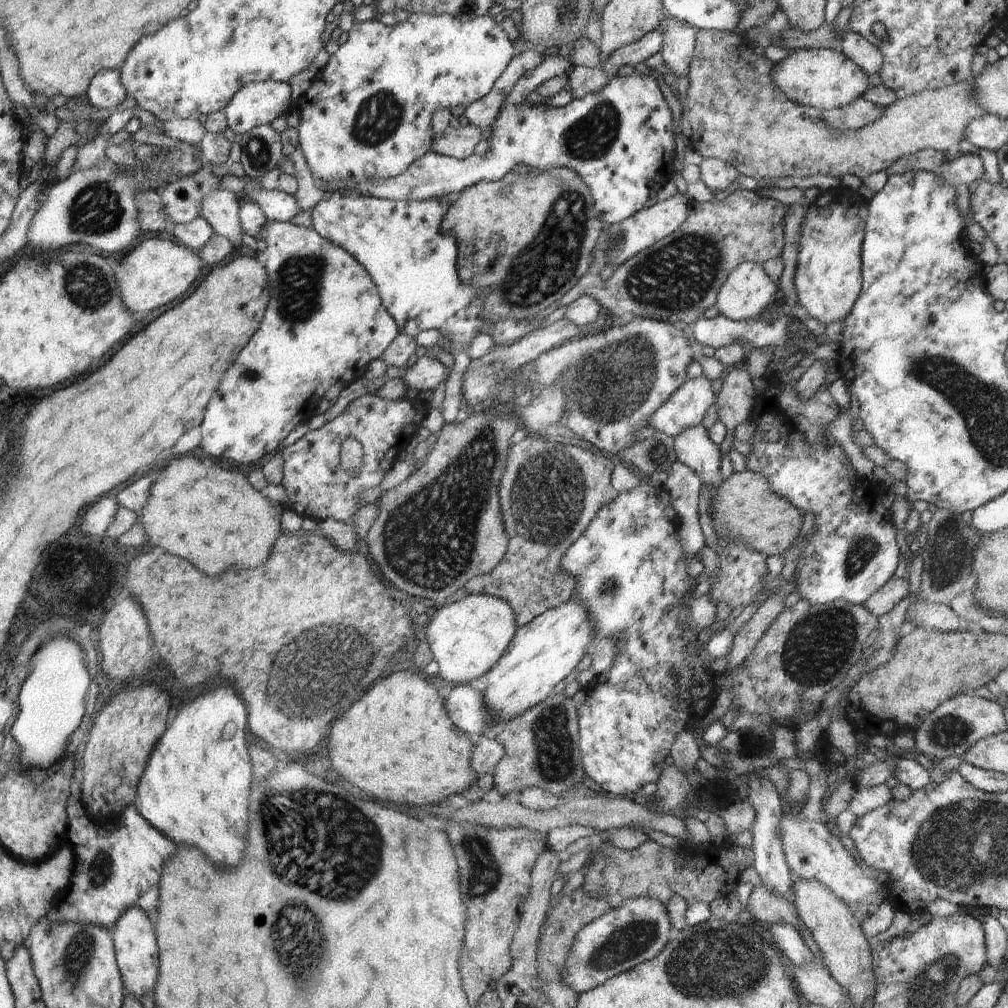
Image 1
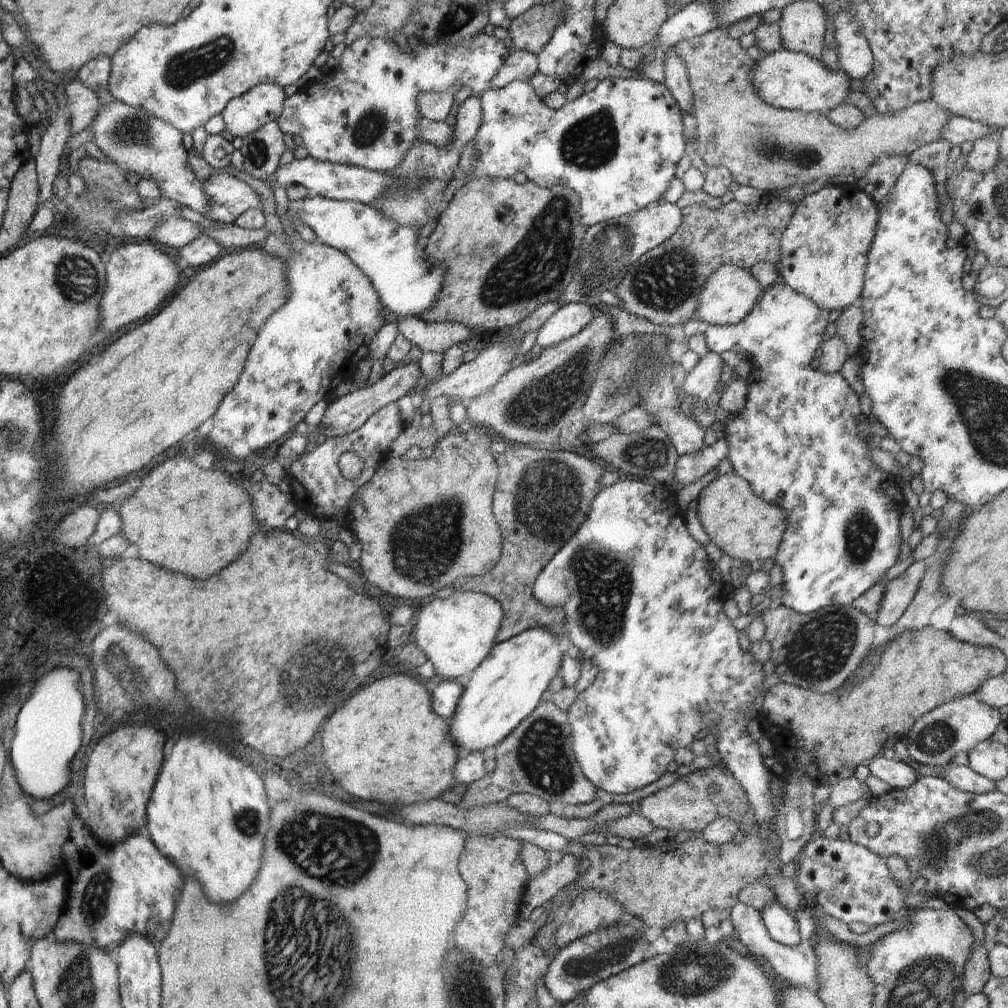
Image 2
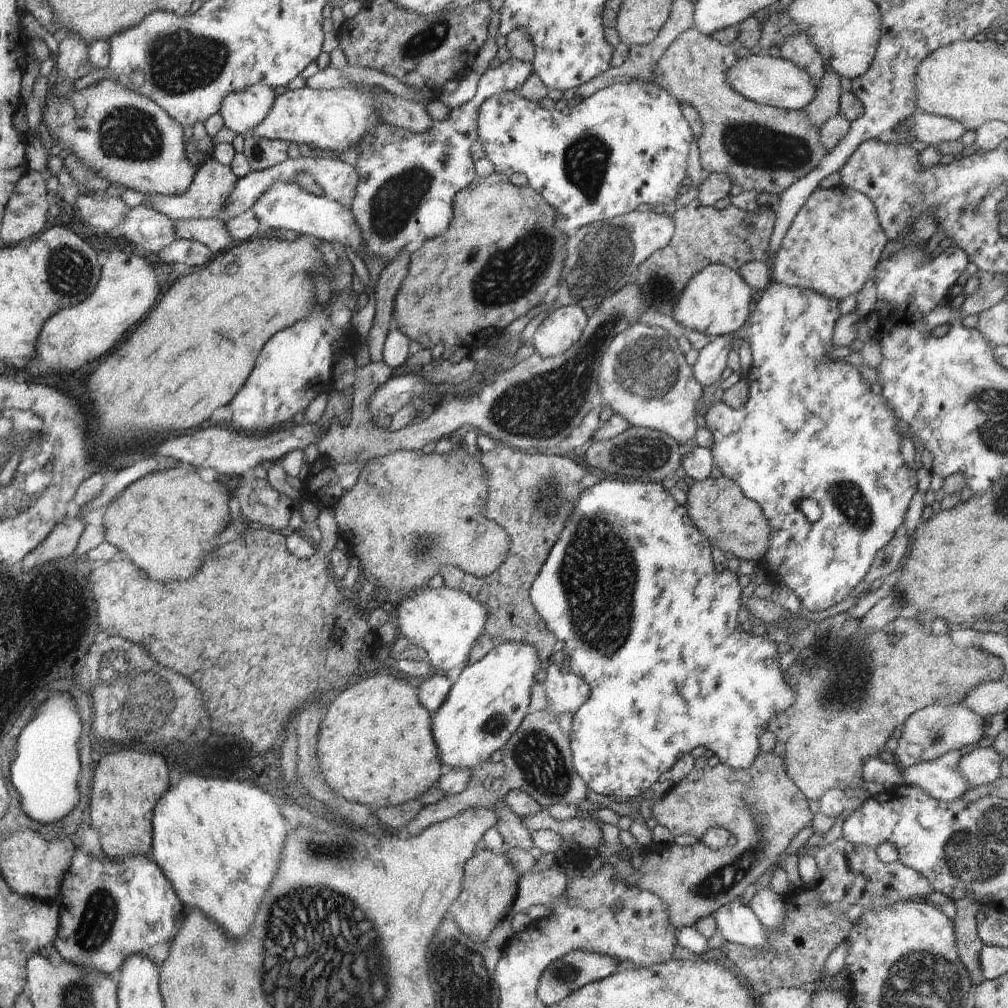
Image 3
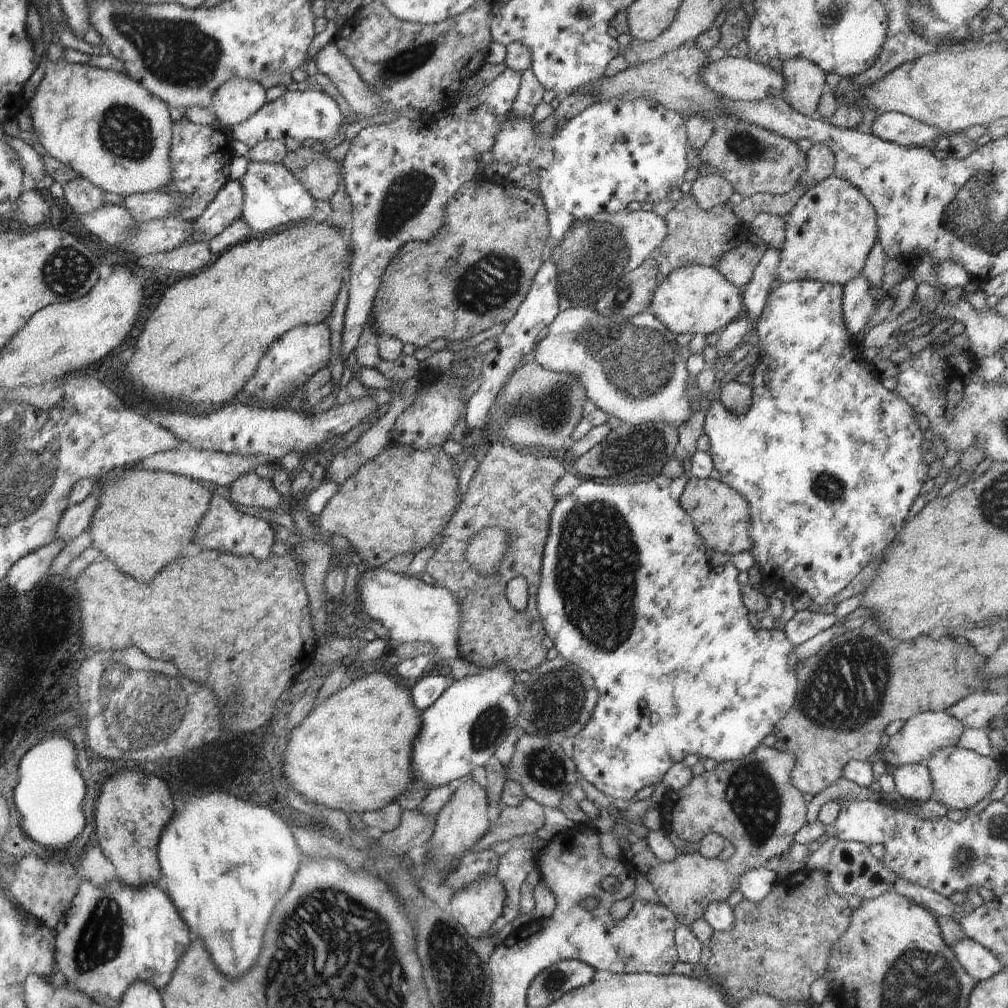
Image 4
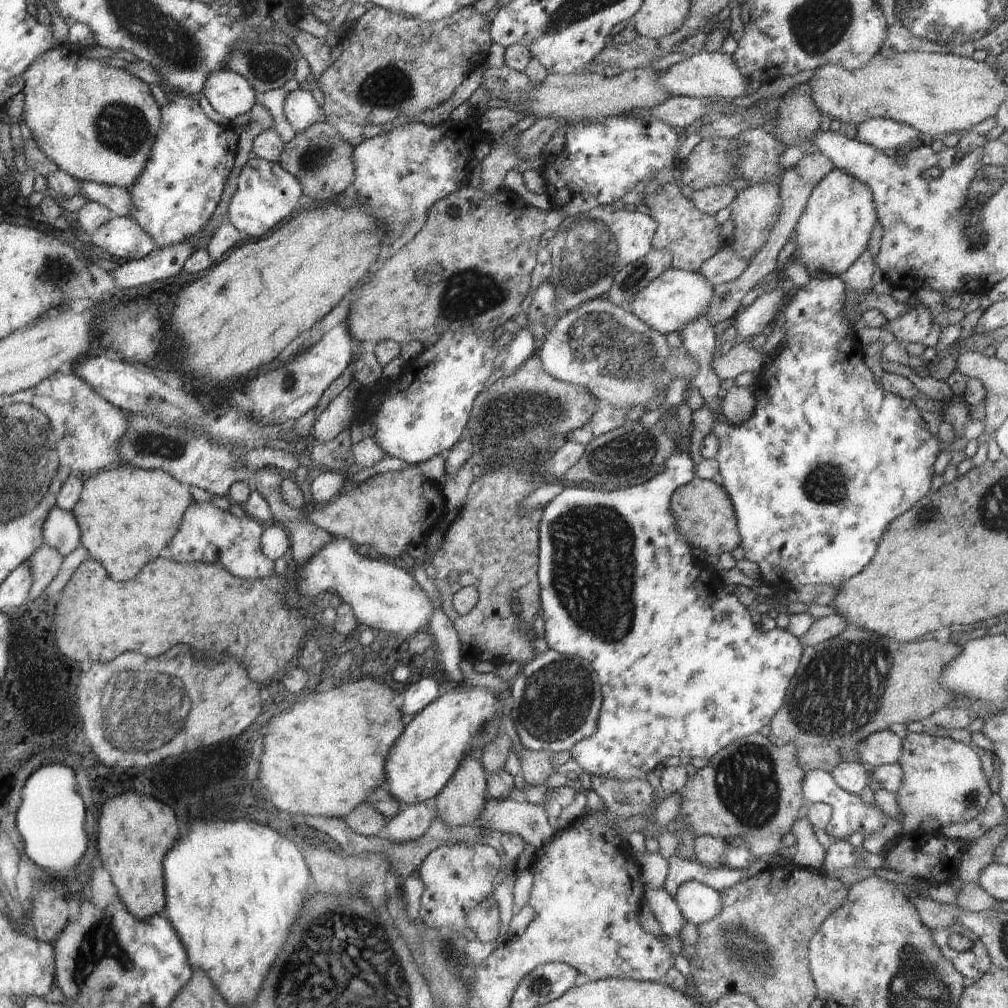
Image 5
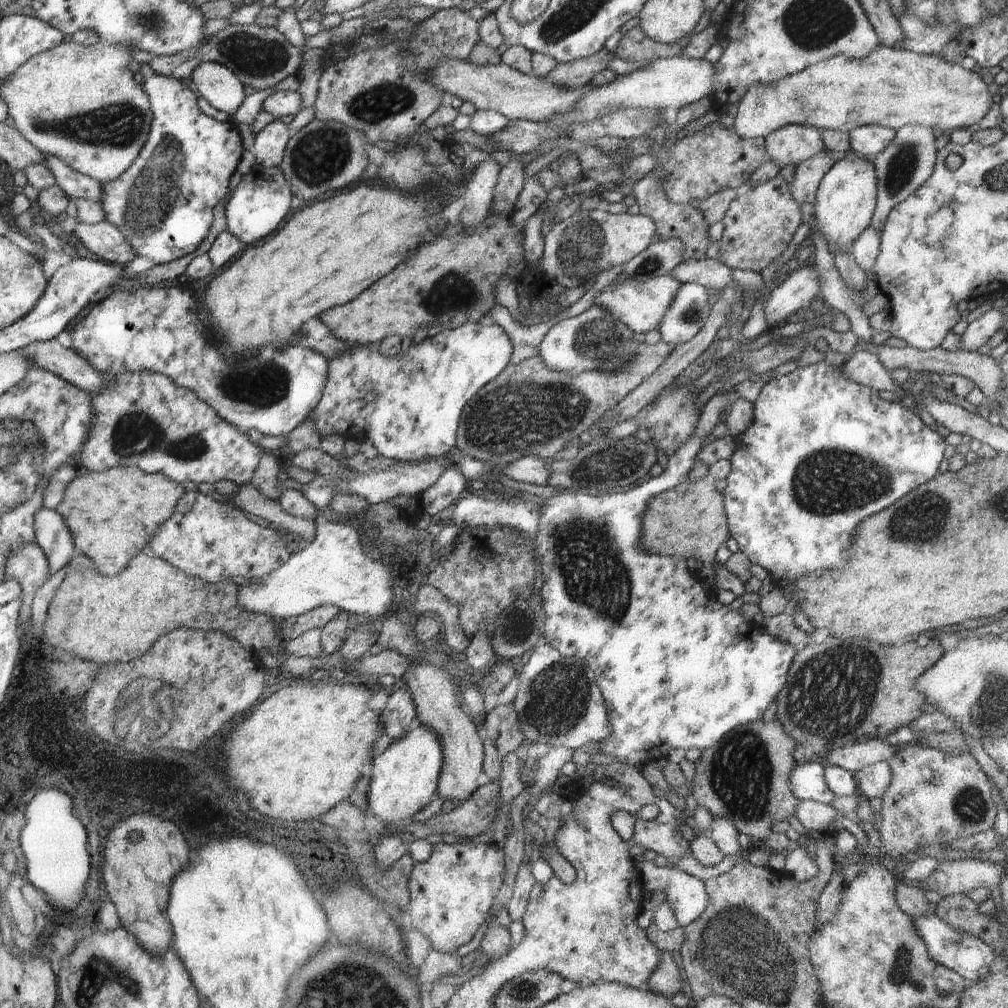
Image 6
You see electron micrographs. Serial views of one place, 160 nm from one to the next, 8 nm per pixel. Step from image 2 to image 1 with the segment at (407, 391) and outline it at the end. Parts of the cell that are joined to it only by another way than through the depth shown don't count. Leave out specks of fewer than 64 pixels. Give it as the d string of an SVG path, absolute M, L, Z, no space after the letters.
M428 356L415 358L403 376L407 390L415 390L418 394L426 390L436 389L444 379L447 380L451 368Z

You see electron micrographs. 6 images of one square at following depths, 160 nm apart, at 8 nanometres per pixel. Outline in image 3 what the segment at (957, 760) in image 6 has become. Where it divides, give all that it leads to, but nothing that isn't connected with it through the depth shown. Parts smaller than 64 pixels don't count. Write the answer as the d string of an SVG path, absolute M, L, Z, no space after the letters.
M994 748L969 749L962 753L958 762L962 778L970 780L972 789L986 784L992 784L1001 776L1001 764L1003 756L1000 756Z

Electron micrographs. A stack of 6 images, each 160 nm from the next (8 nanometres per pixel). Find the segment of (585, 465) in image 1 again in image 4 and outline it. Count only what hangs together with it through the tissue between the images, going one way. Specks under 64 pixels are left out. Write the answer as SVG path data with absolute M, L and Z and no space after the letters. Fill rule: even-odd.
M489 438L487 453L472 475L470 485L462 502L455 510L453 518L442 531L442 542L428 560L424 572L434 578L435 586L450 590L462 608L462 630L458 630L458 650L460 657L479 669L490 668L494 664L504 664L514 671L530 671L538 668L547 660L547 650L542 646L545 637L544 626L539 618L536 594L541 580L542 556L550 532L550 516L556 506L554 484L567 474L564 465L555 458L538 458L527 454L521 448L511 446L500 438ZM499 527L510 534L511 545L508 546L506 558L500 562L498 570L492 575L482 576L466 562L464 548L468 540L482 528ZM517 577L523 577L528 586L528 602L525 612L513 610L506 598L506 584Z

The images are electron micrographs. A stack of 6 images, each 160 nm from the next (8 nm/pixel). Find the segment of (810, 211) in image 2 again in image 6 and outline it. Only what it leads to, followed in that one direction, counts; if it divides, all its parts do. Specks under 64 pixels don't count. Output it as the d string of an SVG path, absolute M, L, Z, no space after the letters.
M854 154L851 158L836 160L834 166L822 178L818 190L816 190L815 200L814 216L811 222L812 230L820 232L827 239L828 246L837 246L836 252L846 254L852 244L856 242L856 238L871 225L872 216L874 216L877 200L877 178L872 163L866 159L858 158Z

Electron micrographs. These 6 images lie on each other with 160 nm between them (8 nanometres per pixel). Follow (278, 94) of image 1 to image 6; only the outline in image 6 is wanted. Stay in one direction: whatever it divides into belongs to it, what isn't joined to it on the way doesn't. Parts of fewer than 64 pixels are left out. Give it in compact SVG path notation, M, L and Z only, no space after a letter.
M204 62L192 72L198 94L216 110L235 115L246 98L245 87L226 66Z

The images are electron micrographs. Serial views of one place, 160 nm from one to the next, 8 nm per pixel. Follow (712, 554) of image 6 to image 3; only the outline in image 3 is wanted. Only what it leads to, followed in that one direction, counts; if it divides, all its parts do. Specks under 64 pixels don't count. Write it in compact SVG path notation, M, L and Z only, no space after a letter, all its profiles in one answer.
M726 476L695 481L689 488L686 502L689 518L708 540L710 547L720 549L722 552L731 552L739 560L762 563L770 548L771 530L762 508L749 500L742 493L740 486Z

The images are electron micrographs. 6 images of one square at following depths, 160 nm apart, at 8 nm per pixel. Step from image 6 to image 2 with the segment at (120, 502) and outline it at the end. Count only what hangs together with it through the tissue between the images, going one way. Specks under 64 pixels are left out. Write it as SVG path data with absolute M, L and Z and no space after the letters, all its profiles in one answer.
M180 450L174 458L158 464L144 480L142 479L142 486L134 492L134 495L124 500L116 510L122 520L120 534L130 542L130 545L136 545L138 556L142 560L156 566L164 564L170 570L200 580L214 576L218 570L230 564L248 546L250 536L263 528L254 518L252 498L248 496L244 484L240 484L226 472L216 470L214 467L208 470L200 468L192 459L185 458Z

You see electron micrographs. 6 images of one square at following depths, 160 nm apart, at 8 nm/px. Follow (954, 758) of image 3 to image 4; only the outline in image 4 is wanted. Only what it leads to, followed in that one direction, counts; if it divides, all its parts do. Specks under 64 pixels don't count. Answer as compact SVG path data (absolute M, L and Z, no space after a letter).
M923 763L896 767L890 774L896 784L895 791L904 799L916 802L934 799L932 776Z

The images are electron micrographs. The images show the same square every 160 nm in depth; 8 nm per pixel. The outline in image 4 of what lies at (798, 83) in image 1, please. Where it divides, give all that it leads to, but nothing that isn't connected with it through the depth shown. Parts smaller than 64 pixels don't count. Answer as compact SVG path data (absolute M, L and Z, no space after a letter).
M724 57L710 66L700 74L702 84L712 88L716 94L732 101L760 102L768 96L781 98L784 90L784 76L778 74L774 68L766 64L760 64L758 60L747 57Z

